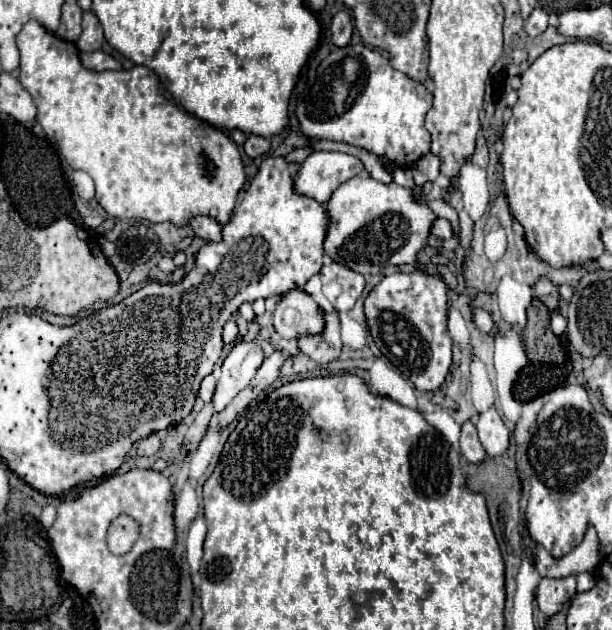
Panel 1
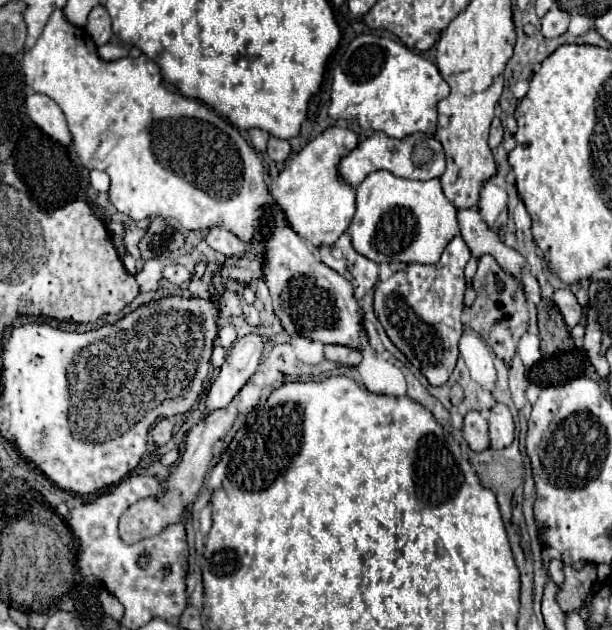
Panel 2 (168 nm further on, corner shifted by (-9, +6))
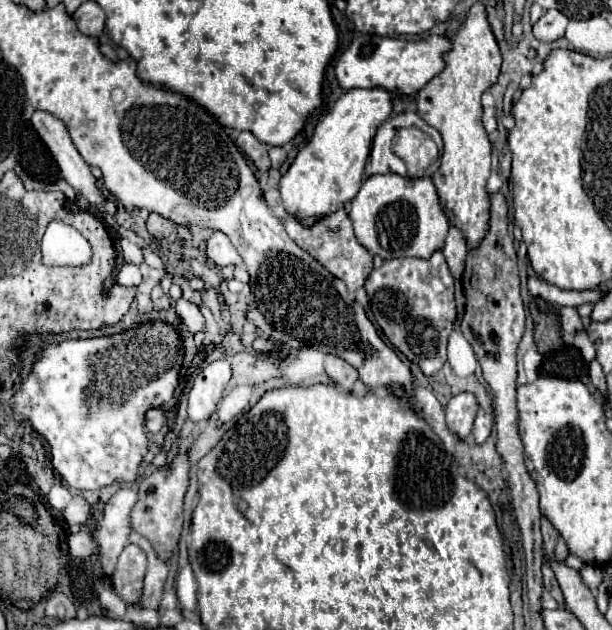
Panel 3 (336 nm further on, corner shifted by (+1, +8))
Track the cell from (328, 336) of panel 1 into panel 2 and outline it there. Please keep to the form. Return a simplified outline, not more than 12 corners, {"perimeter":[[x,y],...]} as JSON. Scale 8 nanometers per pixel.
{"perimeter":[[324,345],[324,357],[342,365],[358,365],[362,353],[344,345]]}

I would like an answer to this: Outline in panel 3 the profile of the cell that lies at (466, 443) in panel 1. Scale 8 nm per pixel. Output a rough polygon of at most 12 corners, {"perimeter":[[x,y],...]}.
{"perimeter":[[458,393],[446,405],[446,425],[460,439],[472,431],[478,401]]}

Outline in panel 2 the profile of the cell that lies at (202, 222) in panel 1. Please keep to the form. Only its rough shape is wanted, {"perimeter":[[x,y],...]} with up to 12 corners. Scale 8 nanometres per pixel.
{"perimeter":[[212,227],[206,243],[224,257],[240,257],[246,243],[224,227]]}

